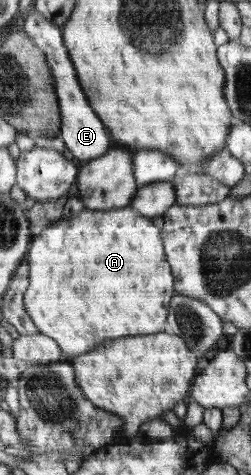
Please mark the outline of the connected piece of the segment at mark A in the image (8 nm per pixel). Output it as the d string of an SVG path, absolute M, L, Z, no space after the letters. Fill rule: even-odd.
M130 206L117 208L116 210L85 210L73 219L63 218L53 226L43 230L43 233L33 236L32 245L28 253L31 265L31 286L25 295L25 307L35 323L35 326L45 335L52 337L63 347L67 355L79 357L103 343L105 339L117 339L117 337L129 337L129 335L153 335L169 329L167 325L169 305L175 297L174 275L172 265L168 263L168 257L164 246L162 229L159 229L153 218L141 215Z

